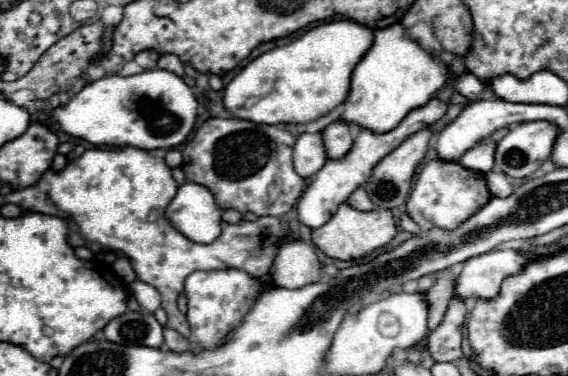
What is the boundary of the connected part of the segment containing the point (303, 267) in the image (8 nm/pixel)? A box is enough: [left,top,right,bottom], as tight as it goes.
[271,241,321,287]

